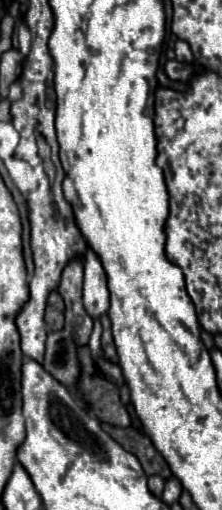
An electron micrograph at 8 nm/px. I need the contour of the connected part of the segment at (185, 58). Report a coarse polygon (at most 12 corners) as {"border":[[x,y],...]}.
{"border":[[178,40],[175,58],[180,63],[193,63],[189,45]]}

